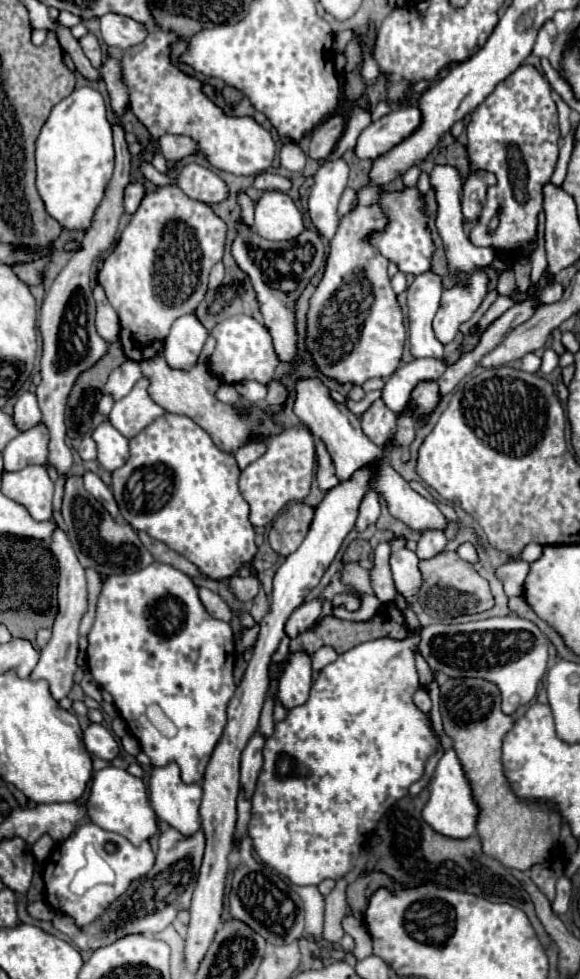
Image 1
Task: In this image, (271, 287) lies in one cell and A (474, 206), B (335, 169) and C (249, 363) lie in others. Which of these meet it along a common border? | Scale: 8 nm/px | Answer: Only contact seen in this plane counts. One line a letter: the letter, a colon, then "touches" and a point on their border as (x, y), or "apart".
A: apart
B: touches (319, 234)
C: touches (272, 340)

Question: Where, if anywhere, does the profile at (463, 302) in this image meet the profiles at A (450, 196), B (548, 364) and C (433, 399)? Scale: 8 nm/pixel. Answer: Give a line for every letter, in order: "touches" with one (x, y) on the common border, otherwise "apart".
A: touches (468, 279)
B: apart
C: apart

